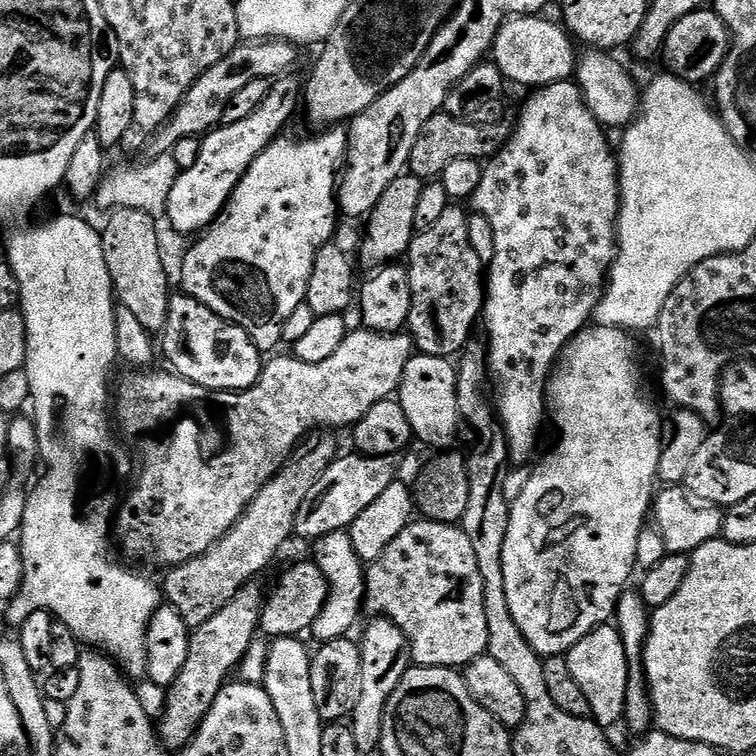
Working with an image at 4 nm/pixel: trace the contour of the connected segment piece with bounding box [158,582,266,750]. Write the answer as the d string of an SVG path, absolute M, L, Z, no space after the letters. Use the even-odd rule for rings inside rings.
M253 582L234 594L210 618L210 622L199 625L191 633L190 650L186 654L186 666L178 674L173 684L167 685L166 706L158 721L158 735L161 744L169 750L183 750L188 747L200 723L206 718L210 706L214 706L214 698L229 683L231 672L235 673L244 661L248 647L254 643L260 632L260 615L266 599L265 589Z

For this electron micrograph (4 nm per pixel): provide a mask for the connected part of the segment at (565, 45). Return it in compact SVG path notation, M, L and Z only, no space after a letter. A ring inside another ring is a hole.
M522 15L510 17L502 24L494 41L492 58L507 81L537 88L569 81L575 75L578 56L574 54L573 39L559 23L556 25L545 18Z

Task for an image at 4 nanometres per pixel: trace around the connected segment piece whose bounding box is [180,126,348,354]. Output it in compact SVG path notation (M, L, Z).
M332 126L327 130L320 130L313 140L284 140L277 138L272 141L272 145L254 162L244 173L236 188L232 192L232 197L228 199L226 211L217 219L216 223L207 229L206 234L199 237L200 240L184 256L184 265L180 268L180 284L185 293L194 297L198 302L205 304L210 310L214 310L216 316L223 320L229 320L231 324L236 324L240 328L248 331L248 335L256 341L256 347L261 353L268 354L273 350L271 348L281 347L284 338L284 327L286 318L298 310L298 306L305 303L308 298L308 287L310 286L310 274L314 270L316 256L322 251L327 244L333 243L336 232L336 216L338 217L338 173L345 167L346 157L348 155L348 128L344 126Z

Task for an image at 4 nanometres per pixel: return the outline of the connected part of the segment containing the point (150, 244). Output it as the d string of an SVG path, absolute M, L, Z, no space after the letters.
M118 208L107 218L108 225L102 228L102 239L104 241L104 257L108 273L112 279L115 299L119 307L130 310L138 318L142 330L149 334L163 333L168 317L168 272L164 269L164 260L160 257L160 236L156 233L157 221L142 210Z

